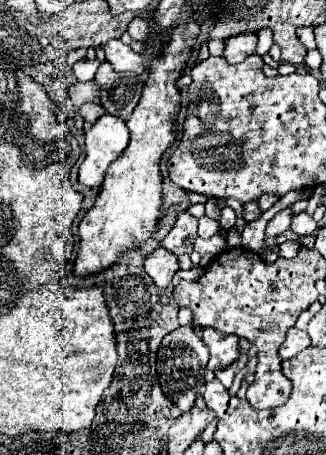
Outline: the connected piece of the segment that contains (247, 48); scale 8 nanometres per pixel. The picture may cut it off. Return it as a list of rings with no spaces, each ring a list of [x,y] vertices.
[[[246,32],[246,34],[238,34],[238,36],[228,38],[222,56],[226,58],[228,64],[238,64],[238,62],[244,62],[246,56],[254,54],[254,48],[256,48],[256,34]]]

